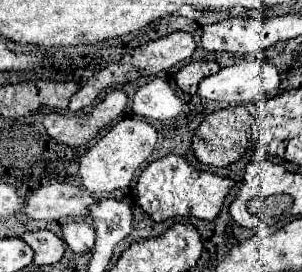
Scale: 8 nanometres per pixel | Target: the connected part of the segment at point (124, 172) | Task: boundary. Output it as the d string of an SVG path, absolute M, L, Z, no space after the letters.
M125 117L117 125L111 127L111 131L99 139L83 157L79 163L79 175L87 191L93 195L103 195L111 193L115 189L123 189L131 183L135 171L147 161L151 151L155 149L157 143L157 131L151 123L141 121L141 119L131 119Z

